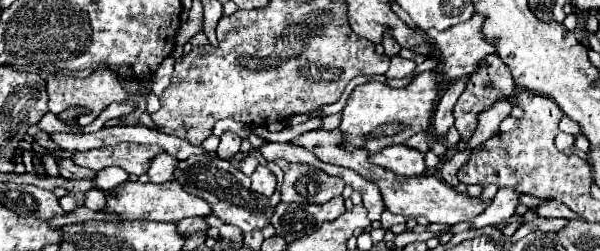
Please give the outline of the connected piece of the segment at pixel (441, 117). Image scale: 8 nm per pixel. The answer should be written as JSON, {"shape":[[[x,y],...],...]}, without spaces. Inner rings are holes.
{"shape":[[[457,79],[457,81],[453,81],[453,83],[451,83],[451,89],[443,93],[443,97],[439,99],[437,107],[433,109],[431,129],[433,129],[433,133],[435,133],[439,139],[443,139],[443,137],[447,135],[447,131],[453,127],[451,109],[453,109],[453,105],[455,105],[455,101],[459,99],[459,95],[463,93],[465,83],[467,83],[467,79],[461,79],[461,81]]]}

